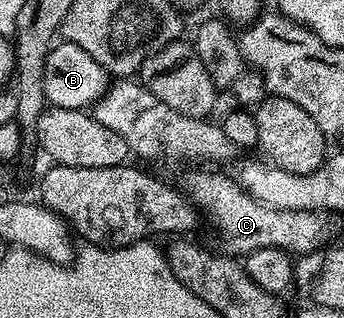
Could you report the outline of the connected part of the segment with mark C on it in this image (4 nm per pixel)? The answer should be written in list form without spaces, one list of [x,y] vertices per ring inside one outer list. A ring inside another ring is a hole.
[[[194,171],[186,179],[185,194],[194,200],[203,212],[210,214],[216,230],[226,242],[225,250],[245,257],[256,249],[284,247],[291,253],[314,253],[322,243],[326,227],[317,211],[285,211],[274,209],[252,198],[238,184],[237,178],[221,175],[218,171]]]

